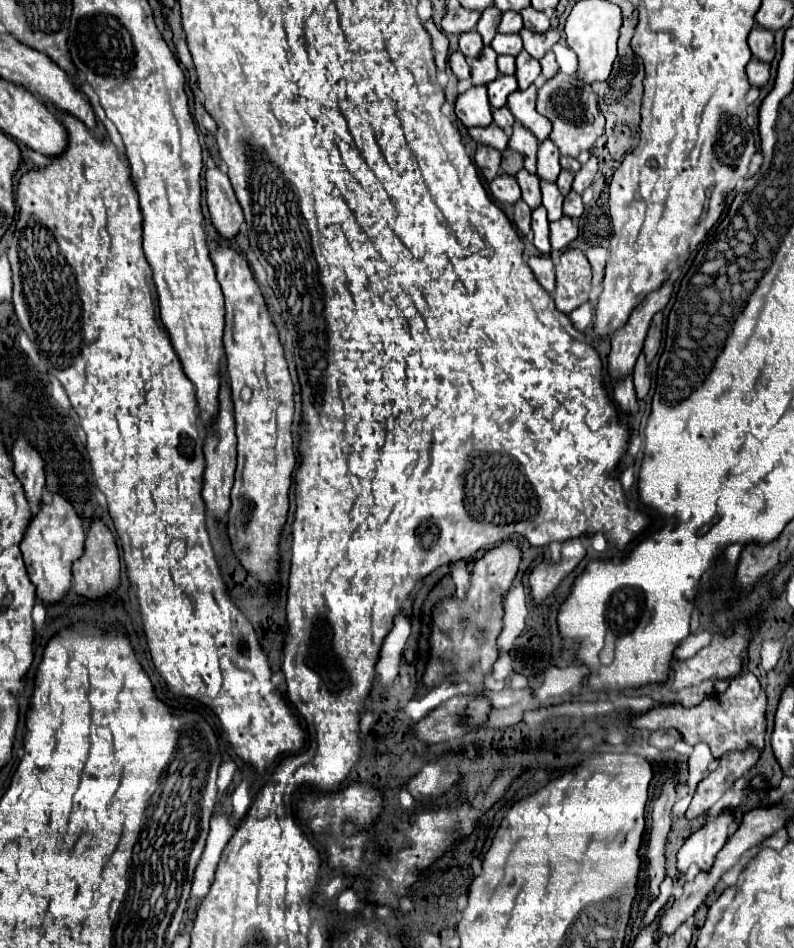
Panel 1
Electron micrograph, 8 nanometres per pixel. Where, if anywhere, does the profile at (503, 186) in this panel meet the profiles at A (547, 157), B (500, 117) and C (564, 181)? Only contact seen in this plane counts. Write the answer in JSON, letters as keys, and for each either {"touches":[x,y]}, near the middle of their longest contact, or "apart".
{"A":"apart","B":"apart","C":"apart"}

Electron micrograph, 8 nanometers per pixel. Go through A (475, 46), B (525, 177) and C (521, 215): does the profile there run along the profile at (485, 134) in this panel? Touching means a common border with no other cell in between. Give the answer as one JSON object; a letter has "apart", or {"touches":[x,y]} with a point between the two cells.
{"A":"apart","B":"apart","C":"apart"}

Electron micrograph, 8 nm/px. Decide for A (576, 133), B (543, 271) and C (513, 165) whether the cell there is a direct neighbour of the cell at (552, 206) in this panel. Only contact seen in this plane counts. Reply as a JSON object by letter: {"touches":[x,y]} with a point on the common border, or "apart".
{"A":"apart","B":"apart","C":"apart"}

